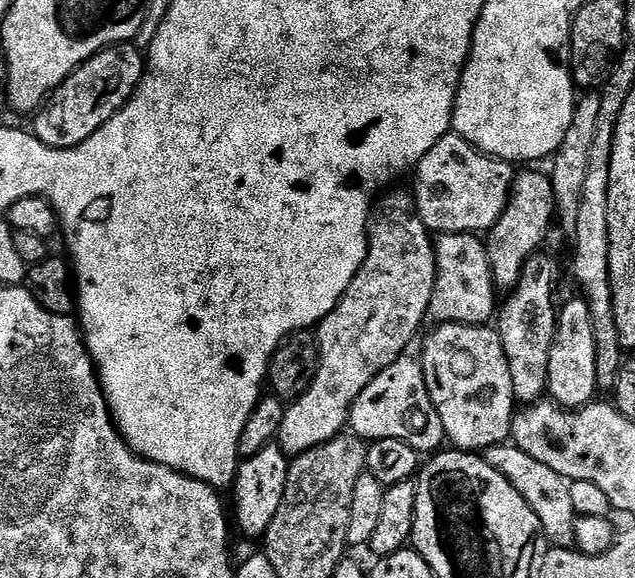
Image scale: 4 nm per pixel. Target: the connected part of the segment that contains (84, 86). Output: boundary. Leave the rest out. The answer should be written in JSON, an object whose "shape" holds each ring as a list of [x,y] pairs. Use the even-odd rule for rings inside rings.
{"shape":[[[116,44],[94,54],[52,92],[41,112],[34,115],[35,137],[40,138],[47,146],[62,150],[89,140],[93,132],[103,127],[131,99],[131,93],[137,89],[143,78],[144,69],[144,55],[141,50],[139,54],[135,44]]]}

